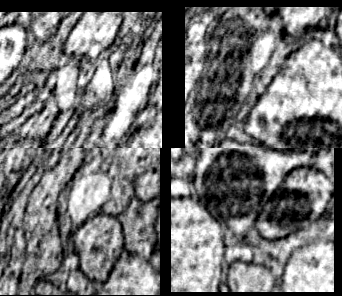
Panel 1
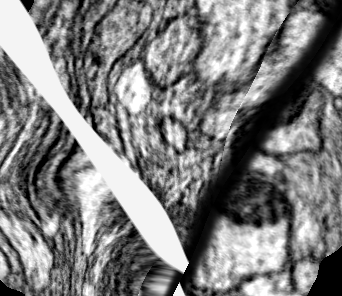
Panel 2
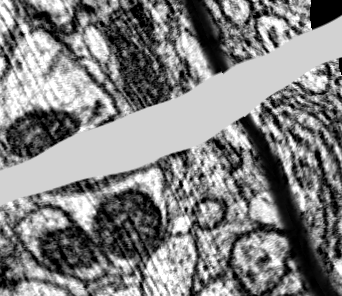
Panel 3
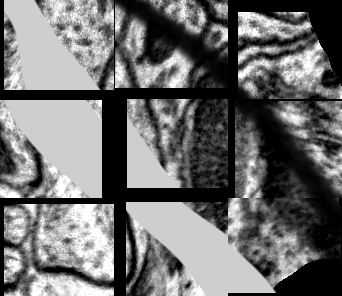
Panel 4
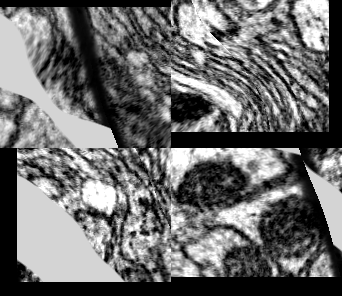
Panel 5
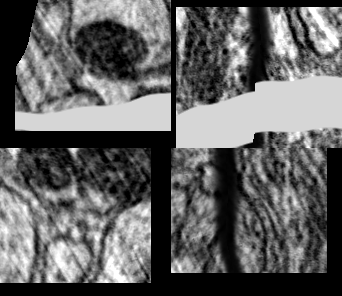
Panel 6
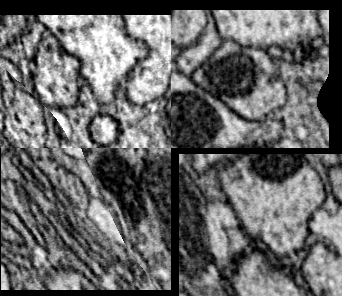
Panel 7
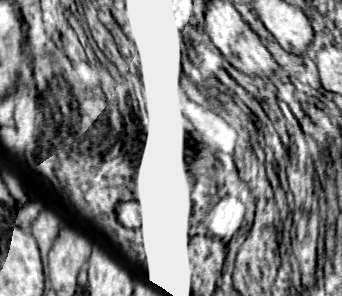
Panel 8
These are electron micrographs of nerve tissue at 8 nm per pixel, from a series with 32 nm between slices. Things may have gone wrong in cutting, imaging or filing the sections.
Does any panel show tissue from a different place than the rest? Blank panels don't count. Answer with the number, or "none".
4

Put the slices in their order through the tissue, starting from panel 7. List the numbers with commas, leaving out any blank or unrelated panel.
7, 8, 5, 2, 6, 3, 1

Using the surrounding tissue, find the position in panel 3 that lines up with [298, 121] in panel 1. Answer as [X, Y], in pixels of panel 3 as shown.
[58, 113]

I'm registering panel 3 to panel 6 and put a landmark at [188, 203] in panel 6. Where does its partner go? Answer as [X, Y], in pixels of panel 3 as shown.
[193, 244]

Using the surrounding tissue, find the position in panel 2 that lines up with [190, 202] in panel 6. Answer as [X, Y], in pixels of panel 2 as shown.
[197, 120]

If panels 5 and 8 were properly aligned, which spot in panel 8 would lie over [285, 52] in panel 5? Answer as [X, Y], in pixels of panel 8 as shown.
[305, 90]

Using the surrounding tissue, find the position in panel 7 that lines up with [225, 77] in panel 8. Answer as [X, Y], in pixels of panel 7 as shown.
[94, 267]

